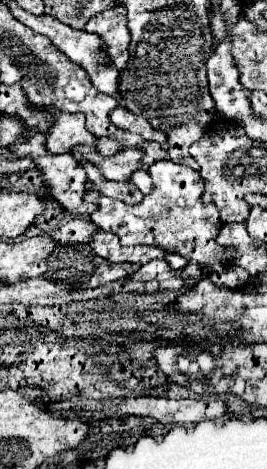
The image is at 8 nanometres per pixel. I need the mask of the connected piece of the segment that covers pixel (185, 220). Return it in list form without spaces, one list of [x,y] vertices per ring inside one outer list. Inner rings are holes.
[[[164,159],[148,167],[148,175],[154,183],[154,189],[136,205],[110,199],[94,191],[86,193],[84,199],[98,205],[98,209],[90,215],[92,223],[100,231],[118,235],[122,245],[156,245],[164,251],[178,253],[188,261],[206,265],[212,273],[224,271],[228,267],[228,259],[224,257],[224,247],[216,245],[216,231],[220,231],[220,213],[216,205],[204,205],[200,201],[200,195],[204,191],[204,179],[200,173],[188,165],[176,165],[174,161]]]

